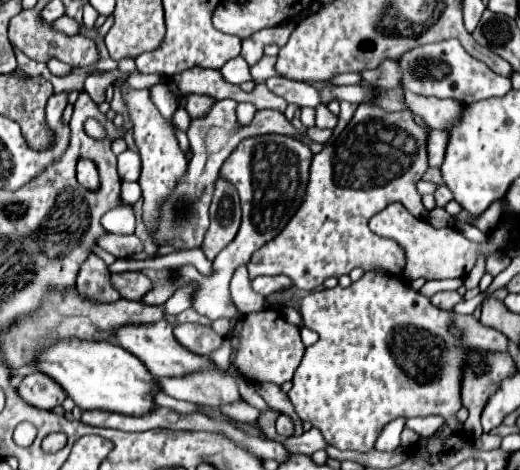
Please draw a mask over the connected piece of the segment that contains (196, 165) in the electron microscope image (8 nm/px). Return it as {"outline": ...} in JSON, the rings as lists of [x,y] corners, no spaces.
{"outline":[[[220,100],[210,110],[210,116],[190,122],[190,128],[186,134],[188,134],[190,148],[192,148],[192,160],[188,164],[186,180],[182,184],[178,184],[178,188],[174,190],[168,204],[162,206],[160,224],[158,224],[156,232],[152,234],[156,244],[172,244],[178,248],[198,248],[202,244],[204,232],[208,228],[208,206],[212,200],[214,180],[218,178],[218,172],[220,172],[224,160],[240,144],[240,140],[246,140],[252,136],[262,136],[262,134],[282,134],[282,136],[292,136],[298,140],[308,136],[312,142],[326,144],[332,136],[332,130],[320,130],[316,126],[306,128],[306,132],[298,132],[290,124],[290,120],[278,110],[258,110],[250,126],[240,126],[236,120],[236,106],[238,104],[234,100]]]}

